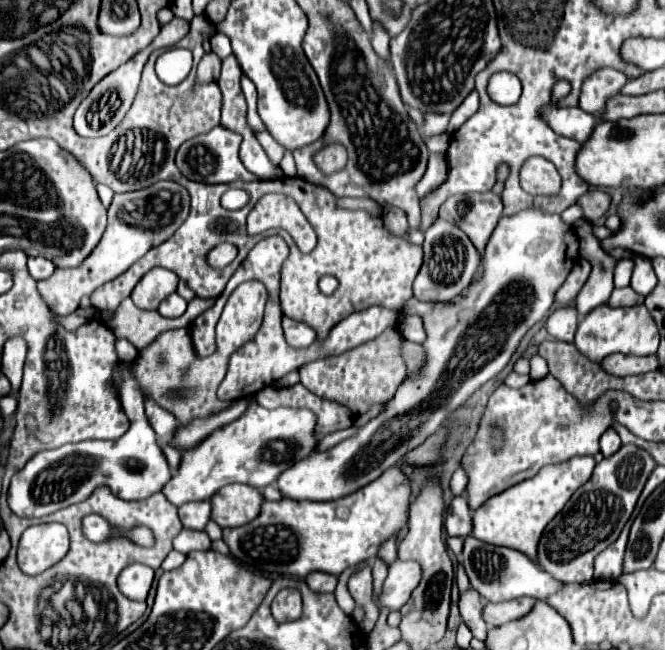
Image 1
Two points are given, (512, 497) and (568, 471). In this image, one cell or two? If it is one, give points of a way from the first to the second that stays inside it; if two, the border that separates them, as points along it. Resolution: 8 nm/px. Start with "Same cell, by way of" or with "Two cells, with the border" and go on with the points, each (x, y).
Same cell, by way of (516, 497), (555, 490)

